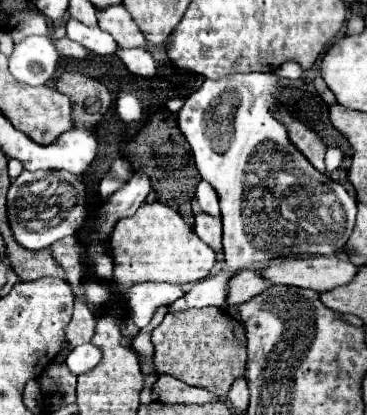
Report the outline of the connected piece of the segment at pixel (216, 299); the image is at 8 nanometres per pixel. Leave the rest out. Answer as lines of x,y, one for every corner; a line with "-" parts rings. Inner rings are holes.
223,269
215,277
207,277
207,279
199,281
197,285
193,285
193,291
185,293
173,305
169,305
169,312
191,309
191,307
201,309
201,307
209,307
209,305
223,307
223,309
227,309
227,307
237,309
237,305
227,303
227,291
225,291
233,273
235,273
233,269

